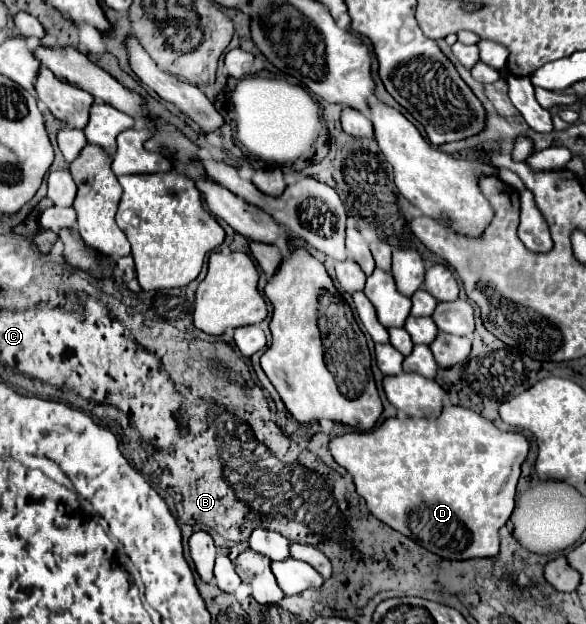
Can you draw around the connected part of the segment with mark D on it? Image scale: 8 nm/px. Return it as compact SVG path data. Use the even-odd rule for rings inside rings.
M445 405L439 417L433 419L425 419L425 417L405 417L403 421L397 417L385 419L379 427L371 429L371 431L359 431L359 433L345 433L345 435L337 435L329 441L329 451L333 455L333 459L345 467L355 481L357 493L367 501L369 511L383 523L387 523L391 529L411 537L415 543L423 545L425 549L429 549L431 553L445 557L445 559L471 559L471 557L495 557L499 553L499 529L507 523L511 511L513 511L513 497L515 497L515 487L517 487L517 479L521 475L521 463L527 457L529 451L529 441L521 435L521 433L509 433L509 431L501 431L497 429L491 421L487 421L485 417L481 417L475 411L469 409L461 409L457 405Z

